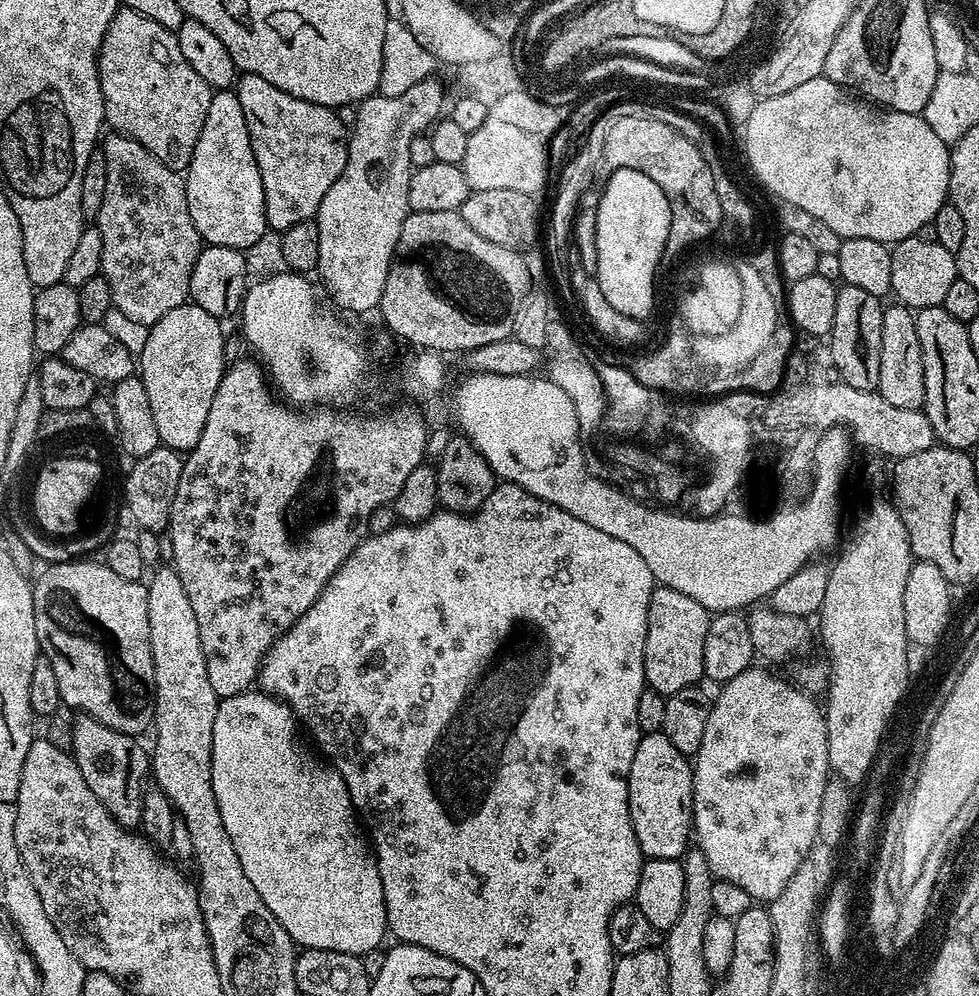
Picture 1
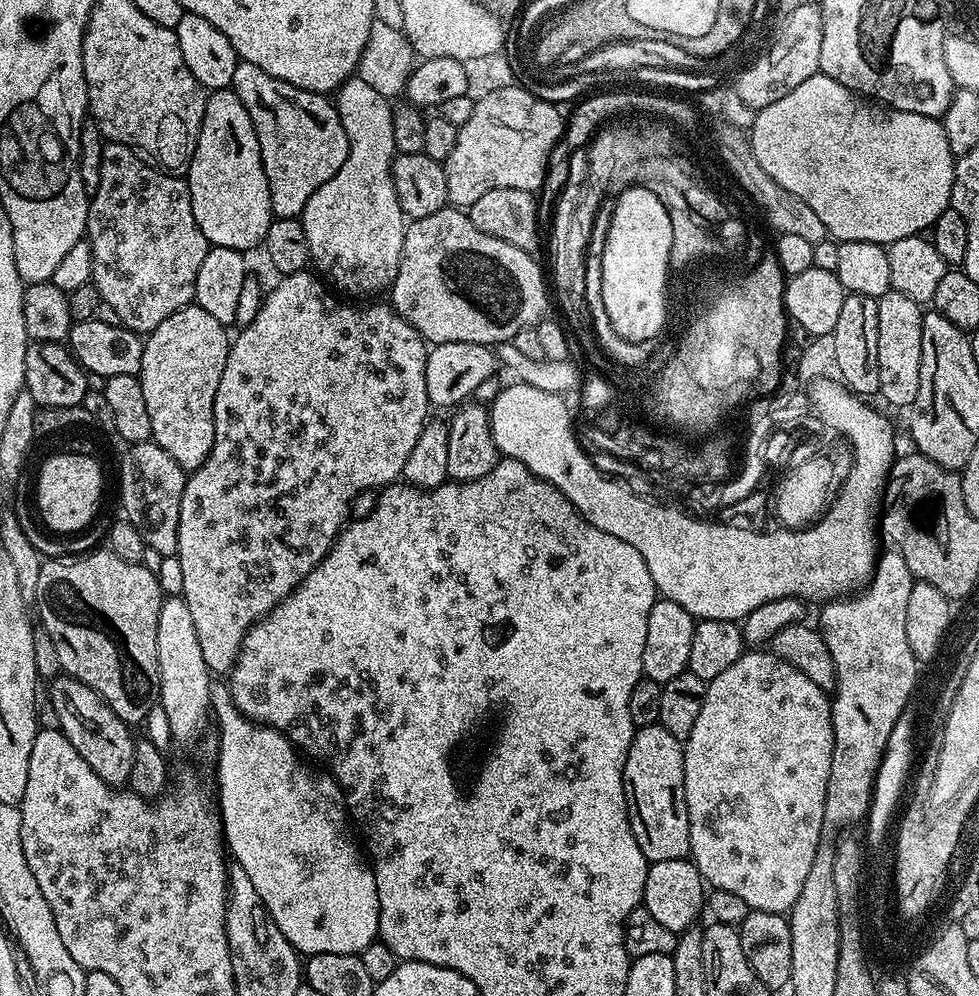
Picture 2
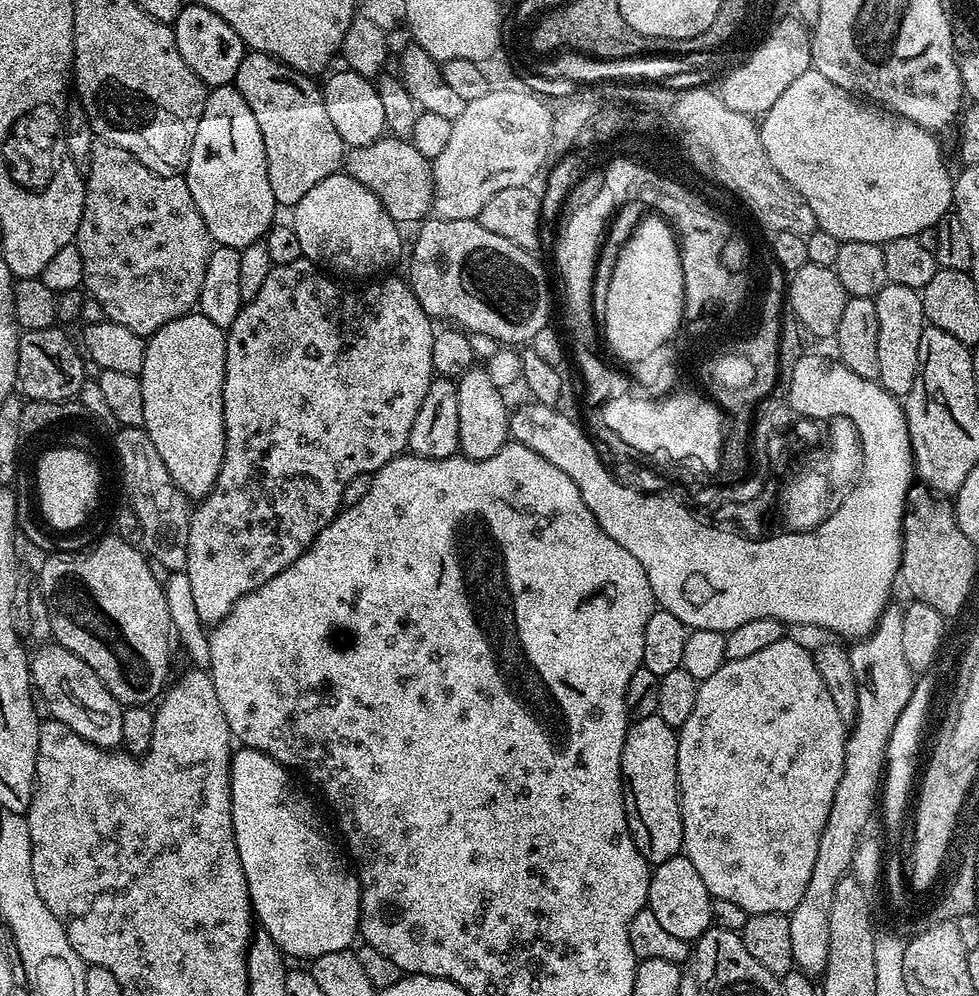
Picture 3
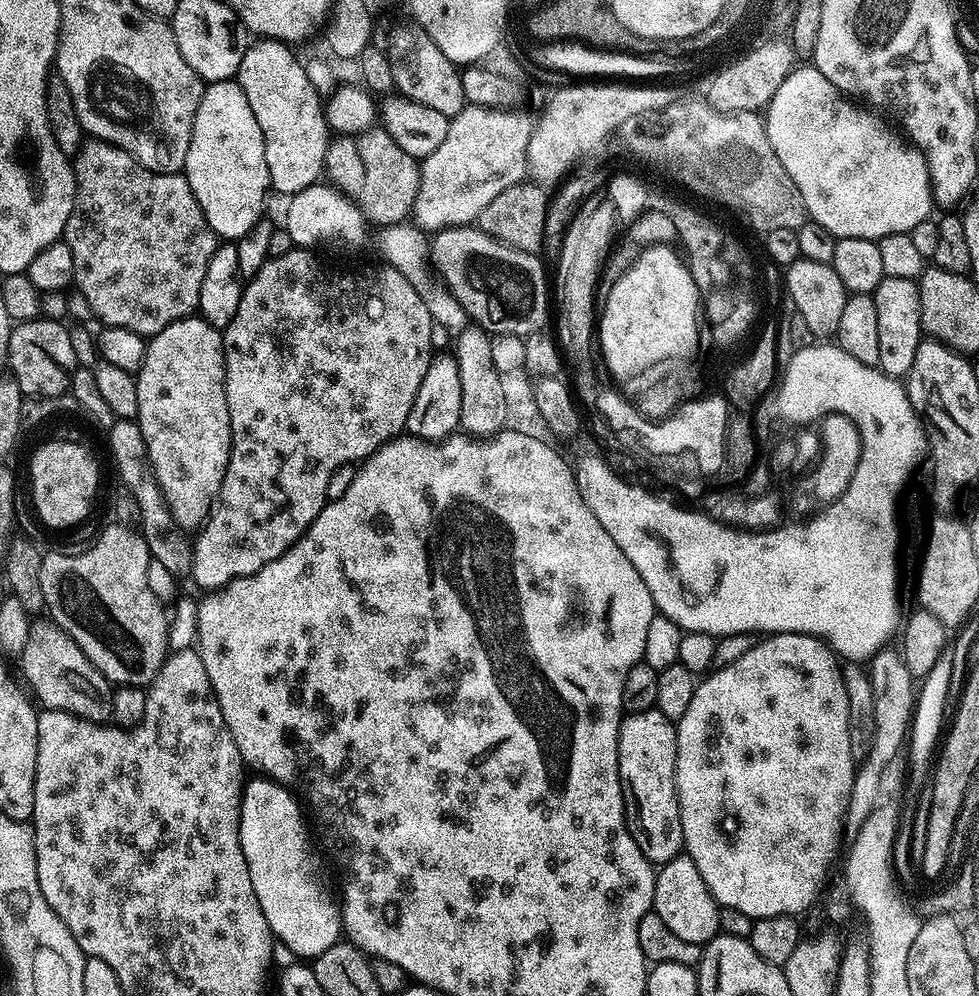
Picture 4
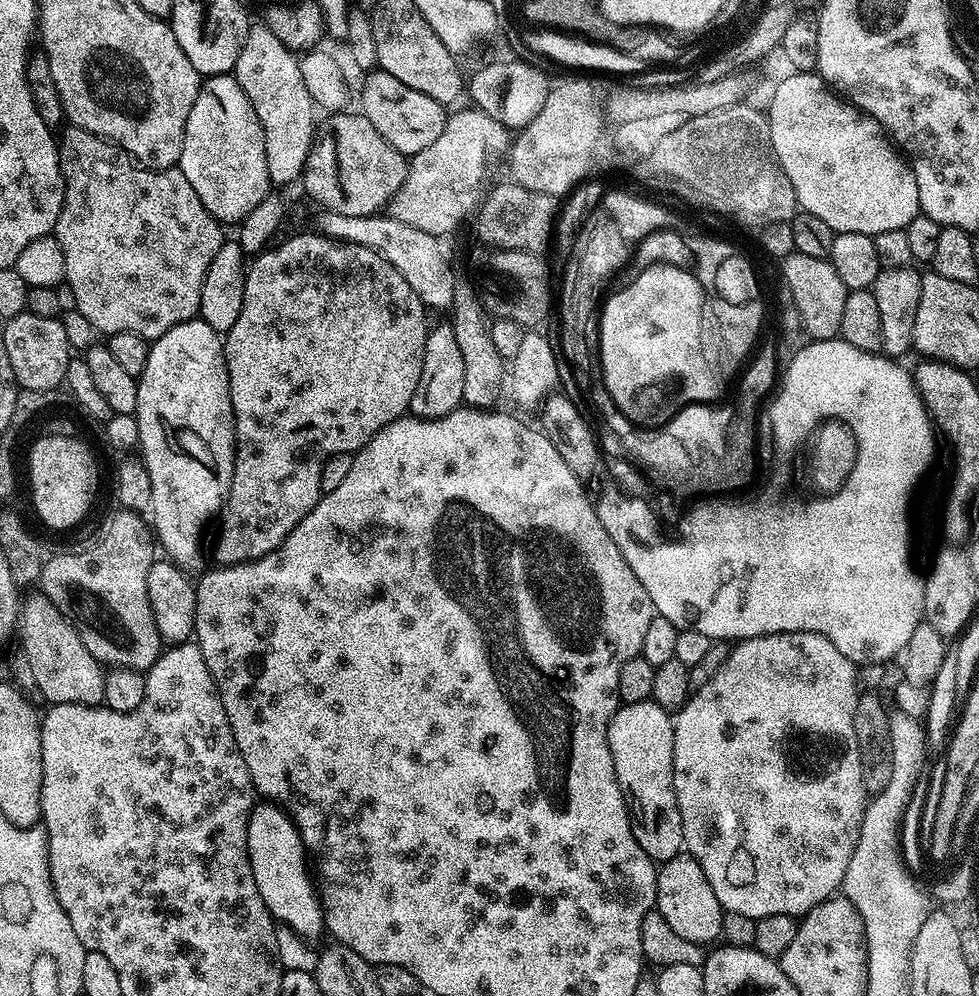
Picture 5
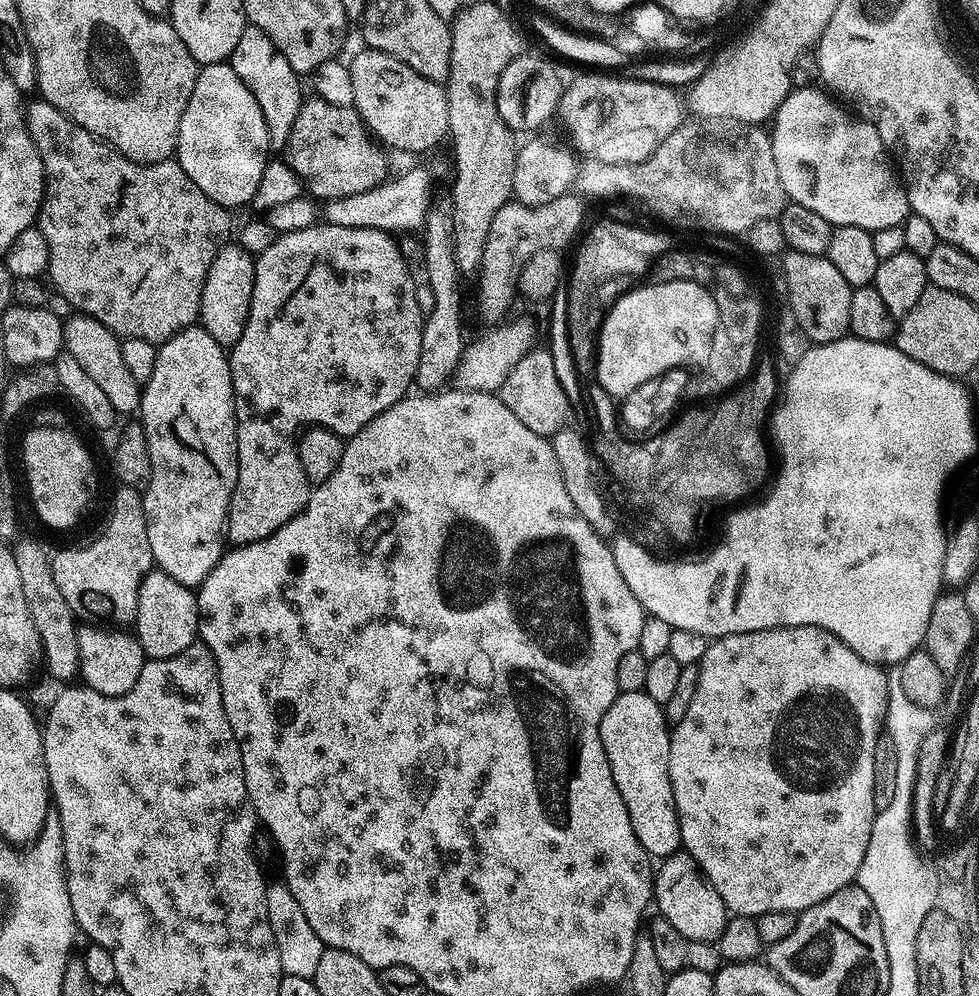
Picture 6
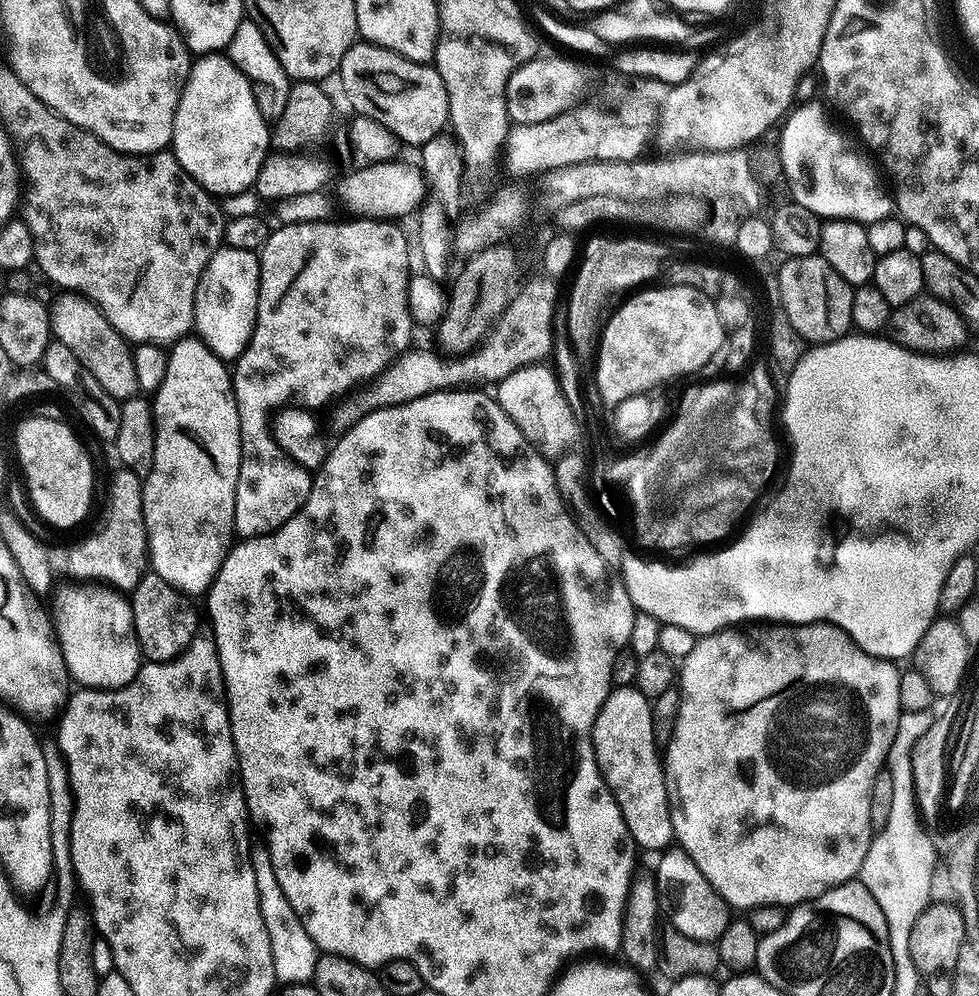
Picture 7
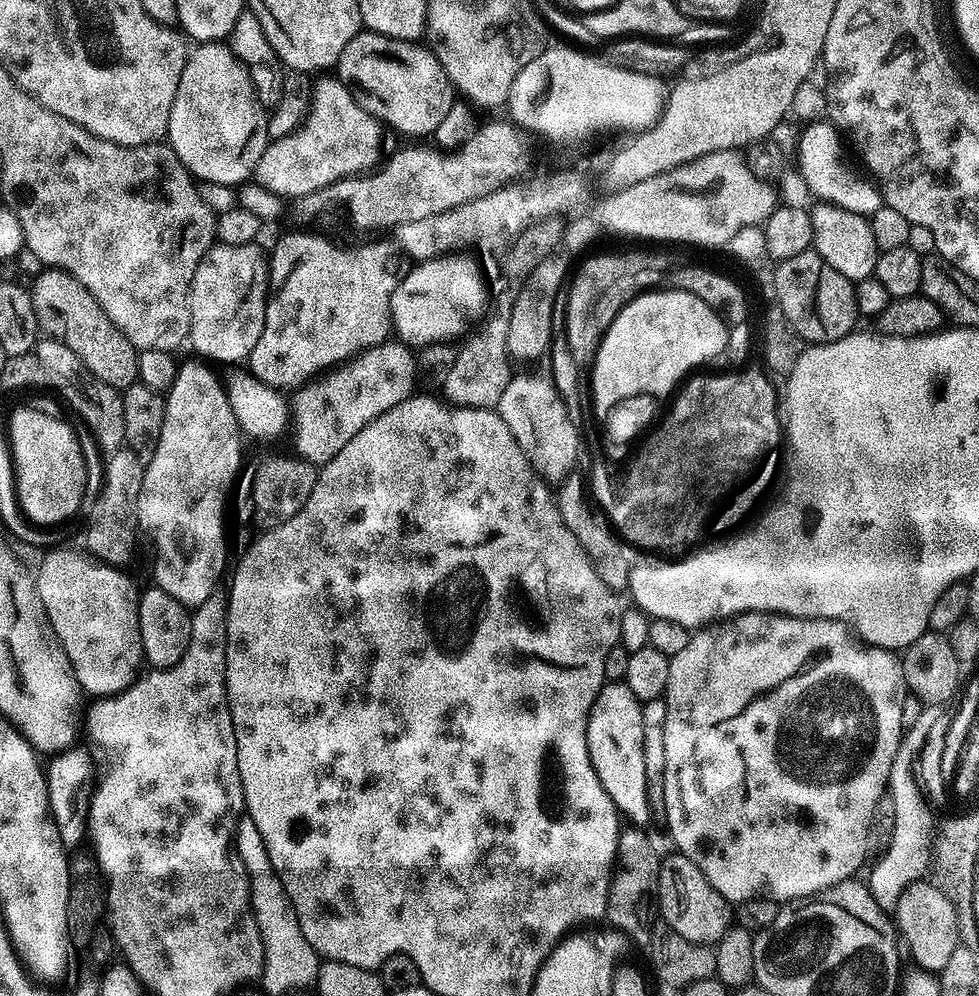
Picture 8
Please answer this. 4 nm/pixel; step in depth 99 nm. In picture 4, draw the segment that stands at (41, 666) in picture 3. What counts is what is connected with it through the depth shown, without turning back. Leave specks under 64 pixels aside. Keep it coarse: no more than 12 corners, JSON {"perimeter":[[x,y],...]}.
{"perimeter":[[50,618],[18,657],[45,709],[111,721],[113,685]]}

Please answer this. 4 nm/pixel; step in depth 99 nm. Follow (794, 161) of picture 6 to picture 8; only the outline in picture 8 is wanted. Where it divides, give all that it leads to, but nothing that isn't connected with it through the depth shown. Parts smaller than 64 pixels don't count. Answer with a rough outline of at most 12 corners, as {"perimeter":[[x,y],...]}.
{"perimeter":[[831,123],[799,133],[794,160],[810,196],[871,217],[879,187],[844,161]]}

